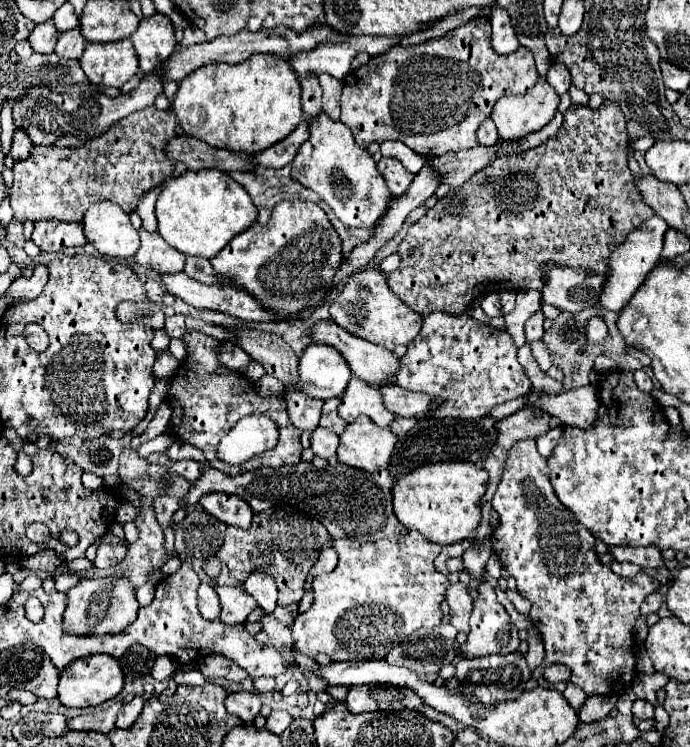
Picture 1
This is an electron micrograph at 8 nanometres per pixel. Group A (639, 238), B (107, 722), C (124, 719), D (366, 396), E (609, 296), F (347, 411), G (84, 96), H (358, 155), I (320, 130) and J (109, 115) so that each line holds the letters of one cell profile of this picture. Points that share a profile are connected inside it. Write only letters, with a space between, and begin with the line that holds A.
A E
B
C
D F
G J
H I

